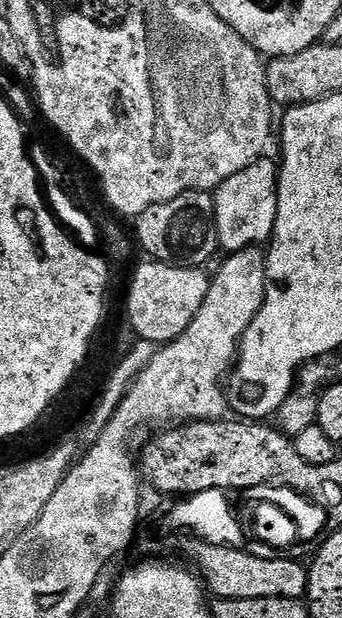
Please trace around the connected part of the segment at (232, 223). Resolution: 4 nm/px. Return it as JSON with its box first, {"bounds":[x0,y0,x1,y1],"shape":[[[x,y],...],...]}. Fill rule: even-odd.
{"bounds":[212,157,279,252],"shape":[[[259,157],[252,165],[240,169],[240,173],[232,173],[228,181],[221,183],[212,192],[218,245],[223,252],[243,251],[270,242],[278,208],[279,164],[266,158]]]}

